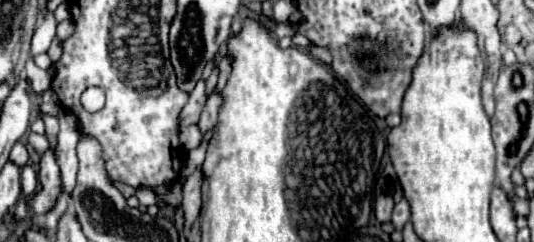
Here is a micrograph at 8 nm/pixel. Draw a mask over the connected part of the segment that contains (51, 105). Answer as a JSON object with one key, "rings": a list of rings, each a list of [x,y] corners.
{"rings":[[[53,89],[43,91],[39,109],[41,109],[43,115],[59,115],[59,99],[57,99],[57,95],[55,95]]]}

